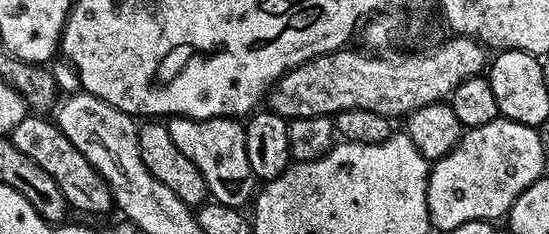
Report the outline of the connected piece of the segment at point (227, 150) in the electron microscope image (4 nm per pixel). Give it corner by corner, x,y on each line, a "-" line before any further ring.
181,119
166,120
169,137
173,137
177,149
201,169
205,177
207,194
212,200
226,207
246,208
257,191
257,178
249,165
246,152
246,129
239,119

